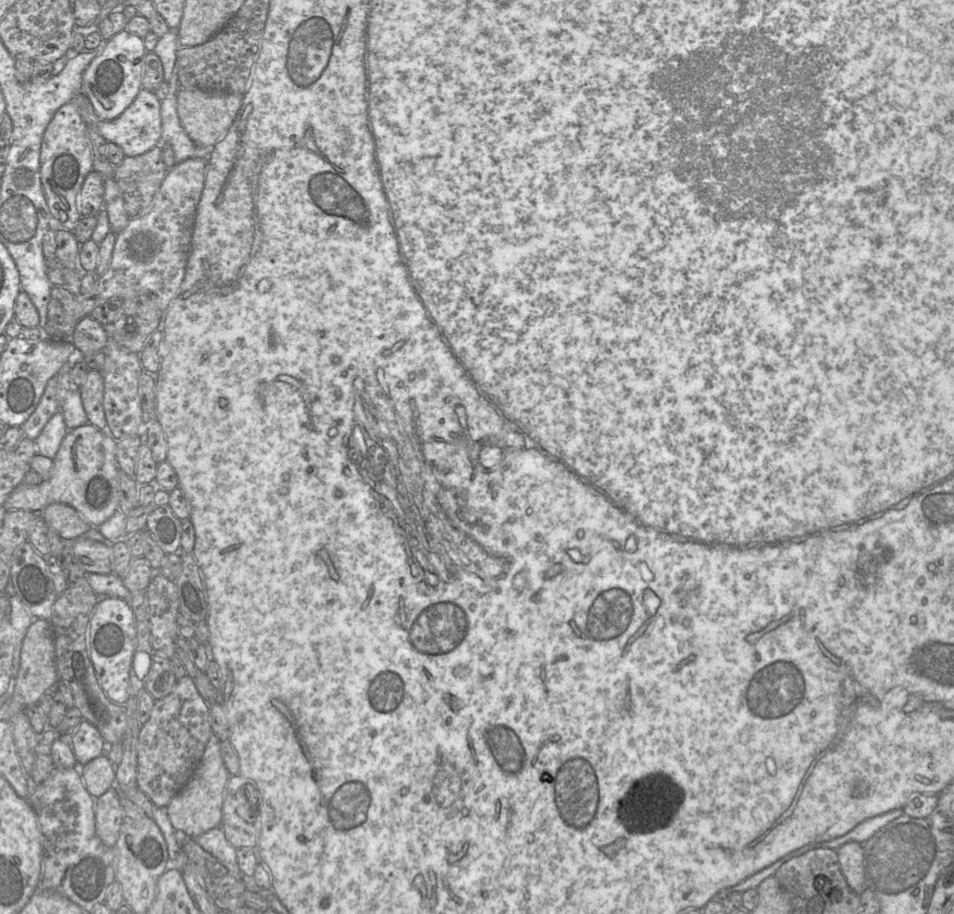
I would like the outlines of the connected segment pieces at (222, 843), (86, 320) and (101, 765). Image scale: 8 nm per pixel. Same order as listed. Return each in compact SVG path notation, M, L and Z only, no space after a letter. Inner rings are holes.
M221 826L203 833L195 838L195 841L225 866L231 875L242 879L243 874L237 861L237 849L228 842Z
M88 315L78 321L71 342L76 348L76 355L85 356L103 350L108 338L109 329Z
M106 755L98 756L79 769L86 789L94 798L114 787L116 766Z

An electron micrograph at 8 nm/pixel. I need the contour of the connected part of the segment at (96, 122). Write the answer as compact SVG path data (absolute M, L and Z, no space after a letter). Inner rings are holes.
M142 88L129 107L119 117L111 121L98 118L90 100L84 94L78 94L71 102L74 103L88 127L94 128L107 142L115 143L121 147L127 157L142 155L159 145L161 141L161 101L152 91Z

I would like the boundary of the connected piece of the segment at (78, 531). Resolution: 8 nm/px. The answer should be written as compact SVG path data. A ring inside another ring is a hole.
M58 502L49 504L42 511L42 518L64 541L74 541L93 527L73 507Z

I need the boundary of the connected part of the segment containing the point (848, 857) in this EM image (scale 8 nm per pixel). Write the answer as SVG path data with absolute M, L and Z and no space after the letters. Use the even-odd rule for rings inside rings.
M848 842L839 847L836 852L849 887L856 894L861 895L866 889L864 843Z

